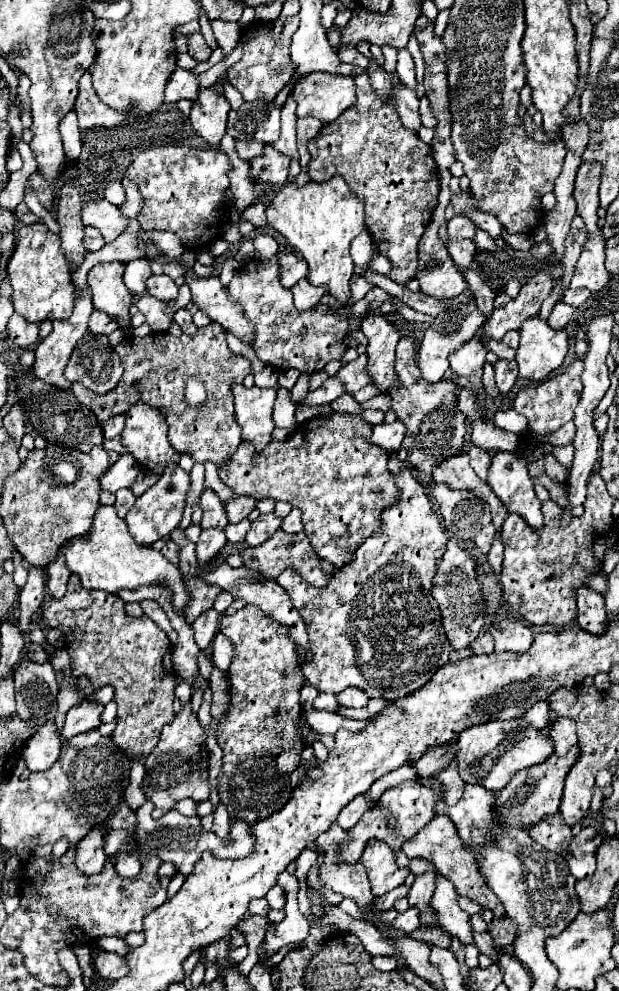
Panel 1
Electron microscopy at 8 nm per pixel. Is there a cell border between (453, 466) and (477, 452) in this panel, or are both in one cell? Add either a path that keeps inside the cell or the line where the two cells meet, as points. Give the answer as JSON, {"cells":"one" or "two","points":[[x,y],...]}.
{"cells":"two","points":[[465,451],[469,454],[471,467],[479,476],[479,479],[481,479],[481,481],[486,481]]}

